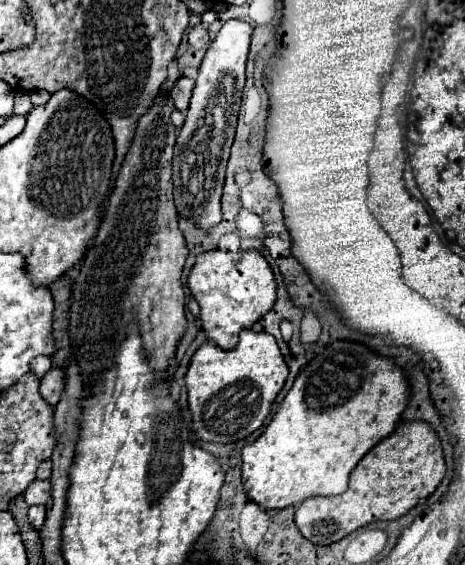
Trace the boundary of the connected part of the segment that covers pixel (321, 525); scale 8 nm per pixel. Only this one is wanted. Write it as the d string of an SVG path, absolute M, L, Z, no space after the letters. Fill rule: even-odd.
M401 421L397 429L377 443L353 469L349 489L337 497L303 501L295 511L301 535L315 545L331 545L373 521L391 521L407 515L419 499L429 497L445 477L441 443L425 421Z

